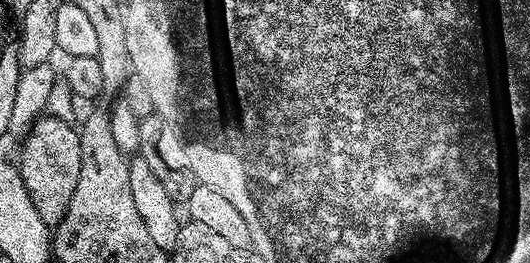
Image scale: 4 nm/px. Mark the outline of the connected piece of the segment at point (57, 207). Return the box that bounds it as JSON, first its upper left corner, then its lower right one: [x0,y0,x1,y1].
[16,117,80,228]

